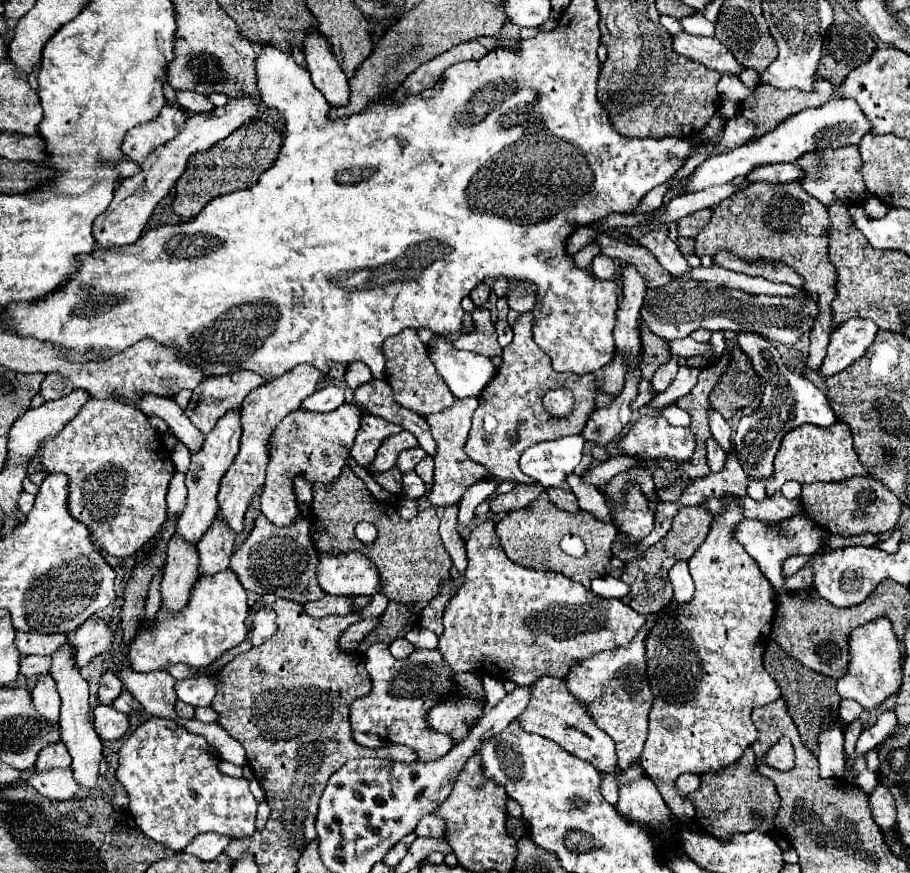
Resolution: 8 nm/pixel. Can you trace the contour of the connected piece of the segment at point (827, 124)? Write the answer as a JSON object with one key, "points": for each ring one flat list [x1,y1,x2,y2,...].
{"points":[[831,98,819,108,807,108,795,116,789,116,787,120,779,122,771,132,731,150,725,154,715,154,709,160,705,160,697,170,695,176,687,182,689,192,715,186,715,184,727,184,735,178,747,178,747,174,753,168,767,166,767,164,779,164,779,162,795,162,803,154,811,150,823,150,823,148,841,148,859,144,861,138,871,132,871,122,865,118,863,110,857,106,851,98]]}

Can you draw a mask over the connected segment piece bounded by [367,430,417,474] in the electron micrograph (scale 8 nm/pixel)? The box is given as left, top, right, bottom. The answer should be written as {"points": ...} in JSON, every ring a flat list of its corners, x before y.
{"points":[[401,430,399,434,393,434,393,436,385,438,383,444,379,446,379,450,377,450,377,456,375,456,373,464,367,468,369,474,379,474,379,472,385,472,385,470,393,468,393,464,397,460,397,454,401,450,415,448,415,446,417,446,417,438,407,430]]}

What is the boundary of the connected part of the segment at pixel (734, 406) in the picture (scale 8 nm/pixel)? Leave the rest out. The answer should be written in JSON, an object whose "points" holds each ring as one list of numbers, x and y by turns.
{"points":[[735,346,729,366,711,394,711,406,719,414,723,414,725,420,731,420,741,408,745,408,753,400,755,394,751,392,757,392,759,388,761,380,757,374,753,374,747,354]]}

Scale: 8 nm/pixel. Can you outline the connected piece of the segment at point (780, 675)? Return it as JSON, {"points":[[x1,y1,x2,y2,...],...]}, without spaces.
{"points":[[777,642,767,644,765,654,763,654,763,666,769,672,769,676,779,684,781,698,787,704,787,710,789,710,789,714,791,714,791,718,793,718,793,722,801,734,805,748,809,752,817,754,817,734,821,732,823,722,831,722,835,718,831,708,837,708,839,700,841,700,841,698,837,698,837,692,835,692,837,680,801,666,801,662,797,662,795,658,789,658,781,650,781,646,777,646]]}

